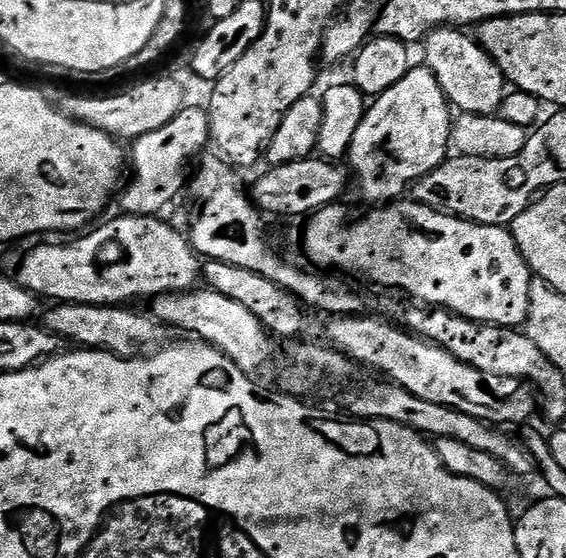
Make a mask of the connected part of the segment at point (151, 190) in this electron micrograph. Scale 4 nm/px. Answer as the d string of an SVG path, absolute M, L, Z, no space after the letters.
M186 105L178 115L171 117L171 121L167 121L167 125L163 125L163 129L155 129L155 133L147 133L143 137L132 140L131 171L133 167L134 179L130 181L129 188L127 188L127 183L127 186L124 188L124 190L120 192L120 210L126 215L151 215L154 217L160 216L162 214L161 210L163 210L164 207L167 206L168 203L180 193L180 191L182 194L182 192L186 190L187 171L185 175L185 166L187 166L189 162L192 164L194 160L196 160L198 156L200 156L202 152L206 150L204 147L206 146L208 148L210 143L211 140L209 138L208 110L206 110L204 106L193 107L193 105Z

